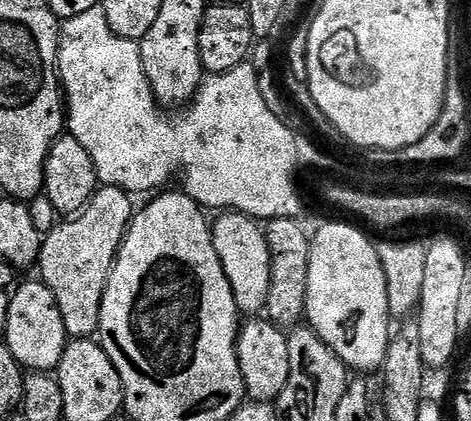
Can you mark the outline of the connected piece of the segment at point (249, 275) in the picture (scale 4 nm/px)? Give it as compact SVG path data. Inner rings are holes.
M224 211L214 217L211 237L215 243L217 254L221 258L221 266L225 270L225 278L229 278L229 286L233 290L233 298L240 309L247 314L259 314L270 305L271 279L273 266L271 265L271 251L267 241L264 225L251 216L240 212Z

